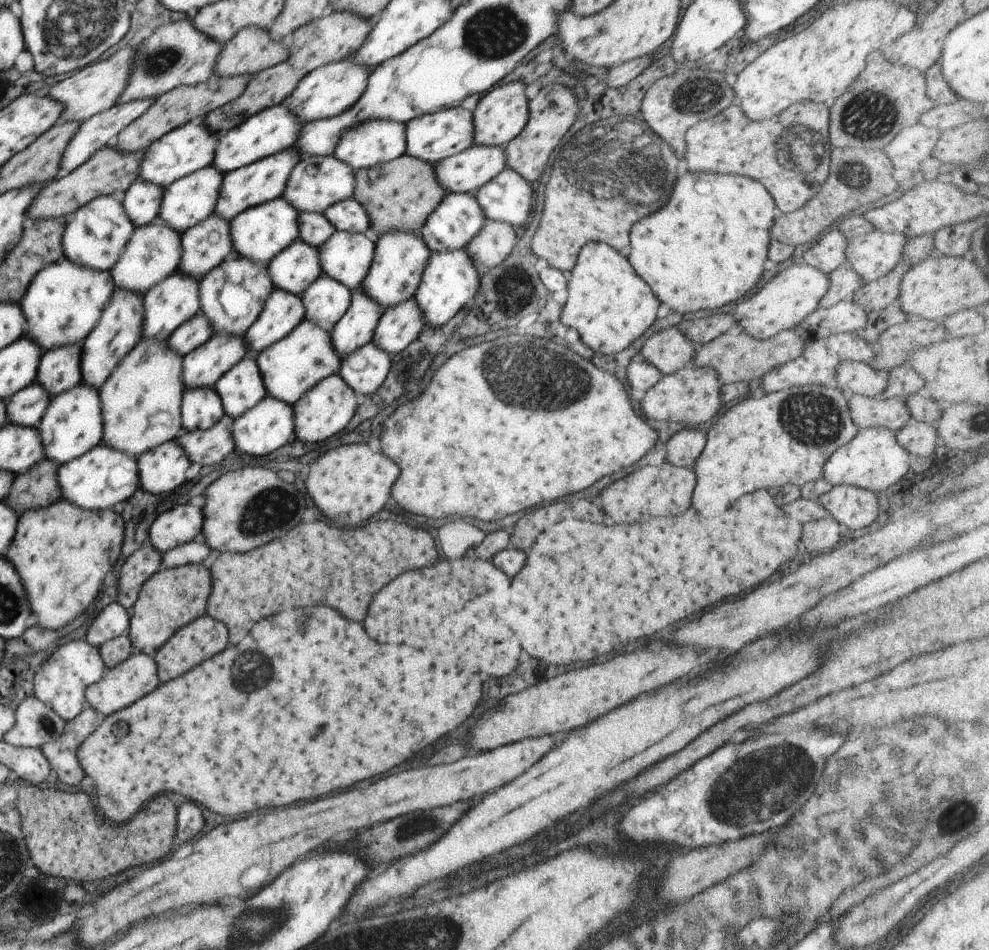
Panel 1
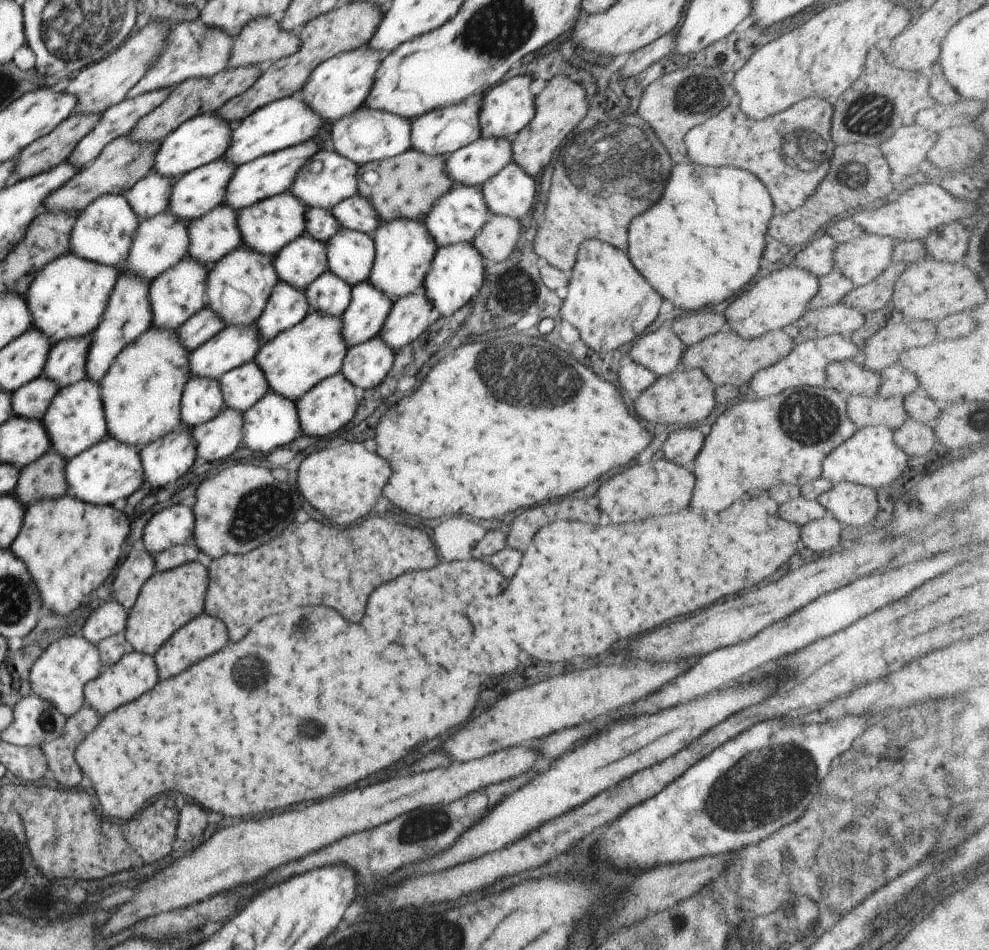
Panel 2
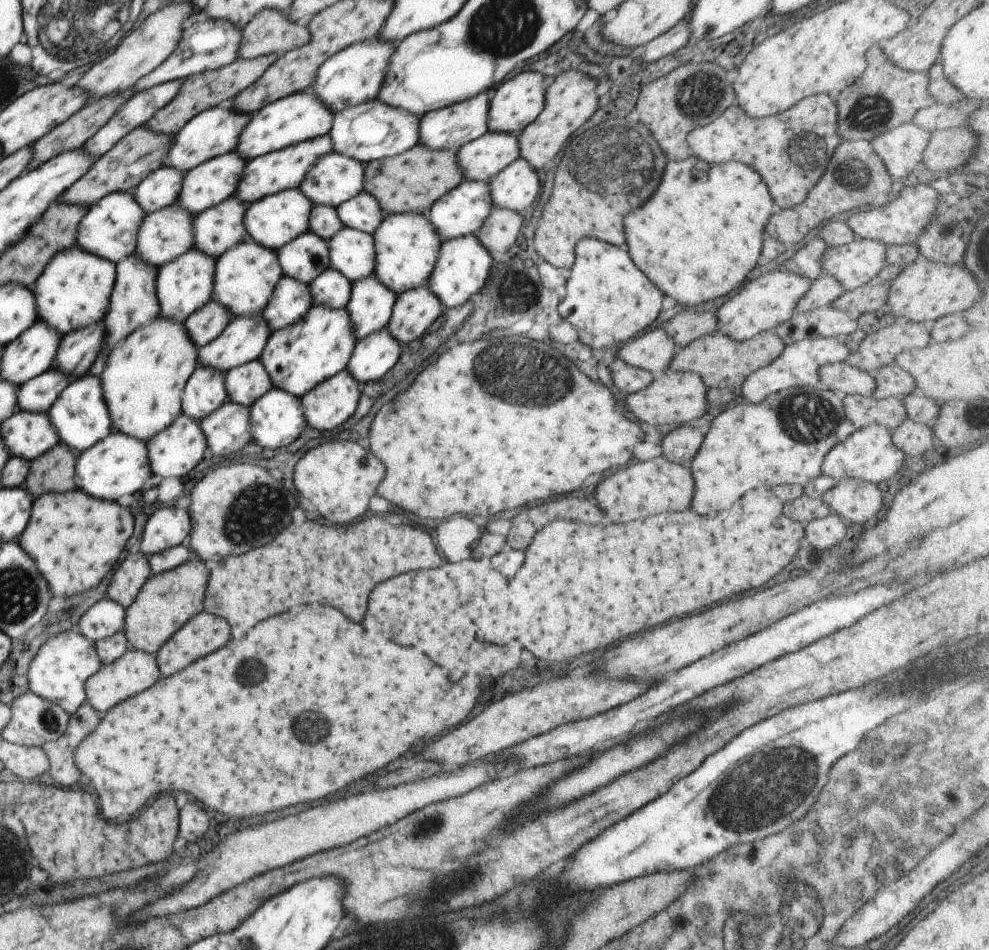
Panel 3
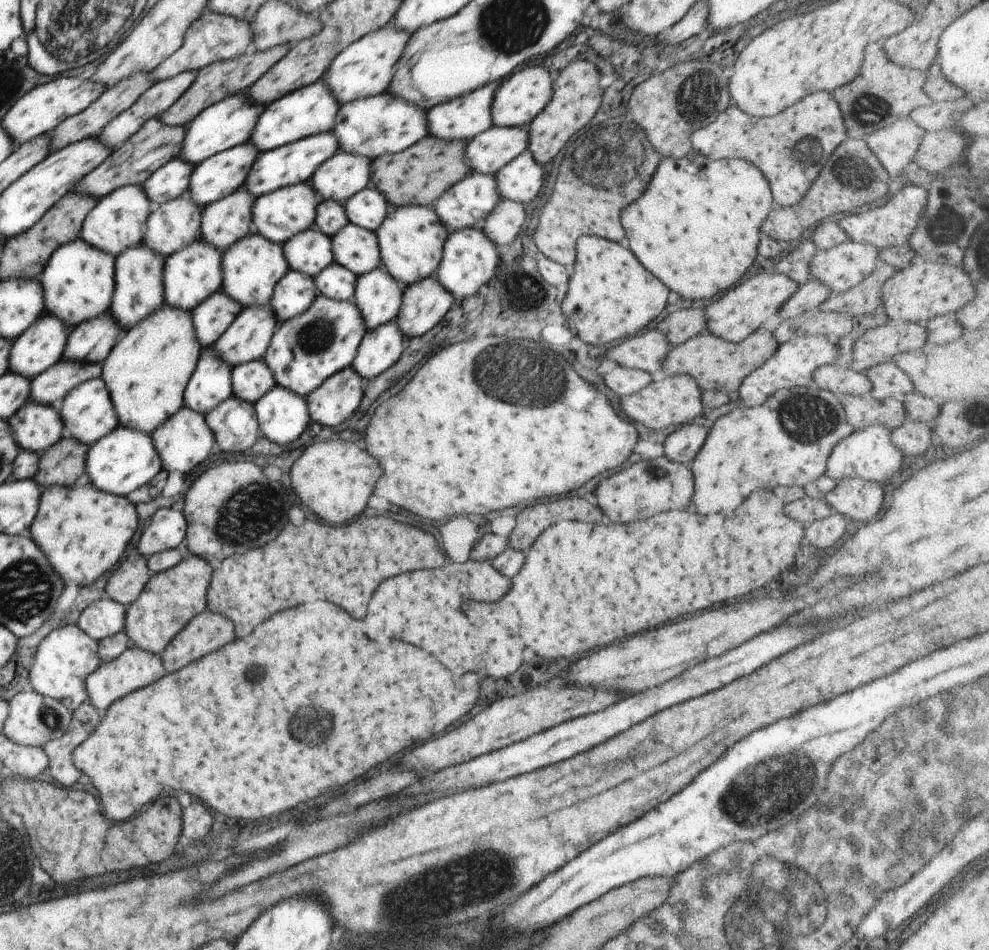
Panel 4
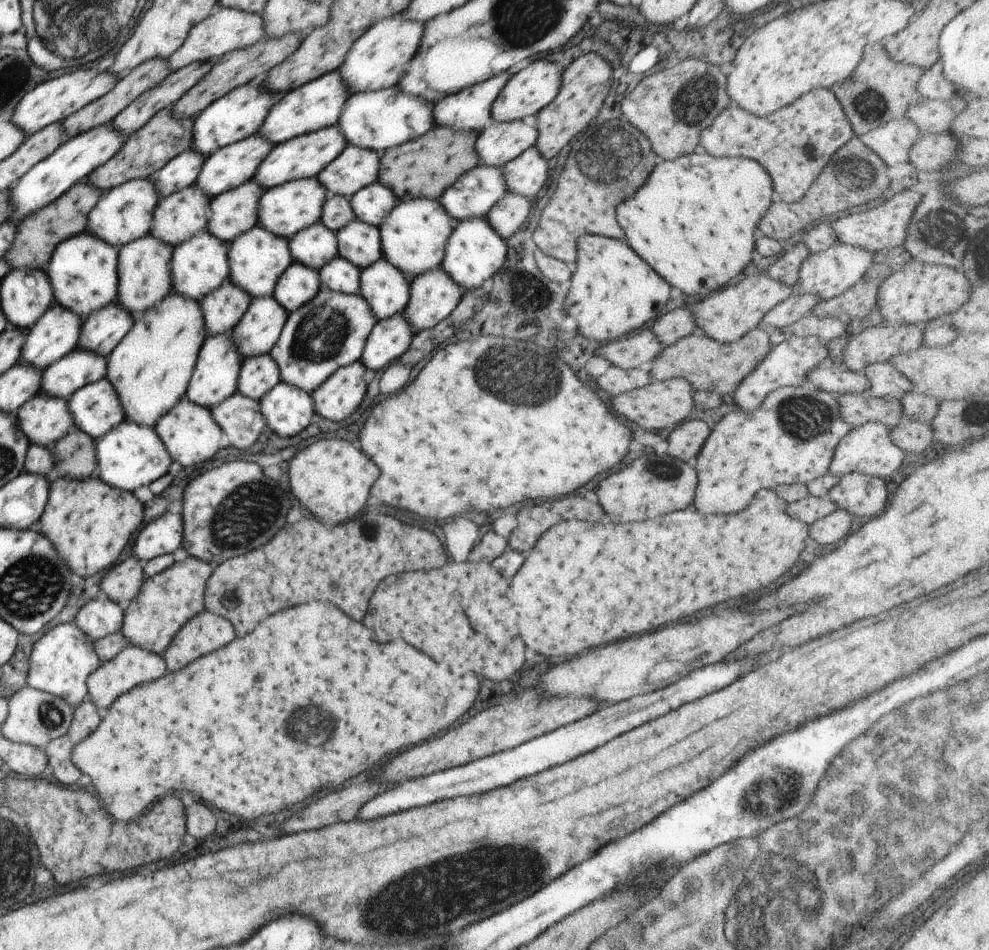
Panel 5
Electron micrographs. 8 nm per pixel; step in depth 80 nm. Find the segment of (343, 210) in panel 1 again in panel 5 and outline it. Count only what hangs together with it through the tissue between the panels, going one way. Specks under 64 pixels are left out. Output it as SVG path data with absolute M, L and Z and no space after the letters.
M378 181L362 188L349 199L353 218L378 228L400 203L396 194Z

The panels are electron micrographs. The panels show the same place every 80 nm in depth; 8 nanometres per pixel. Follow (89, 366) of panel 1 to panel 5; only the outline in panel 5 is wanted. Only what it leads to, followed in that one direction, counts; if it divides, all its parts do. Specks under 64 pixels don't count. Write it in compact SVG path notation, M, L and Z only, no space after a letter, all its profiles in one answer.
M144 236L126 244L118 250L118 295L117 301L122 308L130 312L131 317L148 312L148 308L156 306L160 300L172 293L172 270L170 260L172 259L173 248L160 242L154 236Z

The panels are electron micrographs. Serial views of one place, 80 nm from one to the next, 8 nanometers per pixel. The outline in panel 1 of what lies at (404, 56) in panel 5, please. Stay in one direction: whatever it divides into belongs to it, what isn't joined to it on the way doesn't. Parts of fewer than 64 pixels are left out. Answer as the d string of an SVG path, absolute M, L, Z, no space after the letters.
M352 57L316 68L300 80L298 86L292 90L292 94L286 98L284 106L305 123L340 116L358 102L358 98L366 90L368 76L372 70L368 66L356 64Z

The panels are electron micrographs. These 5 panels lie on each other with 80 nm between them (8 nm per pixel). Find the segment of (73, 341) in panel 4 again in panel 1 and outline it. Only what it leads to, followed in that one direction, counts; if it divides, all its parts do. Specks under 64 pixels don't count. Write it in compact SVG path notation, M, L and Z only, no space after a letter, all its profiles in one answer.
M78 343L72 344L72 346L60 346L60 348L45 351L41 356L36 382L40 383L41 387L44 387L48 391L50 398L82 382L81 353L82 345Z

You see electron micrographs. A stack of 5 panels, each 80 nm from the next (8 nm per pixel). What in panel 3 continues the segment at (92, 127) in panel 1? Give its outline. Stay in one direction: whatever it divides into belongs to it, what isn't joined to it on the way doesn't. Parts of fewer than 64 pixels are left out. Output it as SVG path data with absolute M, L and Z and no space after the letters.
M174 79L173 81L153 86L152 88L136 93L129 101L102 127L92 138L89 138L82 148L98 160L106 154L120 139L123 139L135 128L146 125L147 122L159 111L162 110L183 86L184 80Z

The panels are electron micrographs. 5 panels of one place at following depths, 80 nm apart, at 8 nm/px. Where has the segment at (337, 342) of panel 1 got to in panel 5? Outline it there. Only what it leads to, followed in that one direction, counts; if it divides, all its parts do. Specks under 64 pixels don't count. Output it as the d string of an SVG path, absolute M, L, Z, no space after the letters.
M384 257L360 272L360 296L368 302L376 322L405 311L410 284L402 270L390 266Z

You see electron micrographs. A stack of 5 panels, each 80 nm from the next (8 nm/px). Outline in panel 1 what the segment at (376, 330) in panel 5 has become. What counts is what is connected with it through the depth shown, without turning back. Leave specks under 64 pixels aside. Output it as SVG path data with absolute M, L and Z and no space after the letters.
M371 341L342 359L338 373L348 386L366 396L382 386L391 368L391 356Z

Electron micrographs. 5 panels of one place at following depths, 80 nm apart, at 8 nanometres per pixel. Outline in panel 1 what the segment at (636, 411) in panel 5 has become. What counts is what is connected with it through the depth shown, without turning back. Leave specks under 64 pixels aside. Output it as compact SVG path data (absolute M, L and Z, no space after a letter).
M692 361L671 375L664 375L652 388L648 389L648 392L645 392L640 406L642 412L652 420L704 424L707 420L712 420L712 416L722 407L721 386L716 371L712 368L697 367Z

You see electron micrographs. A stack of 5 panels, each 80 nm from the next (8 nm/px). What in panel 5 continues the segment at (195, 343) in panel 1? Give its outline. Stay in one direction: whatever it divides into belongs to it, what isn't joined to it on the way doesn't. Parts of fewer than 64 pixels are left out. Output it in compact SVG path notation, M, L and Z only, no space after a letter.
M230 279L213 290L200 302L207 336L218 336L234 329L250 307L250 296L236 288Z

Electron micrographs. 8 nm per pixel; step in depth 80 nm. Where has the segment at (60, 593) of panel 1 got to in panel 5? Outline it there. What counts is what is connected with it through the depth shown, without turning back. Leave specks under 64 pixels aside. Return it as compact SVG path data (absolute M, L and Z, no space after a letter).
M95 474L84 479L62 475L50 483L49 499L36 526L38 531L56 544L60 556L68 562L72 572L82 578L112 568L144 520L142 501L133 491L106 484Z

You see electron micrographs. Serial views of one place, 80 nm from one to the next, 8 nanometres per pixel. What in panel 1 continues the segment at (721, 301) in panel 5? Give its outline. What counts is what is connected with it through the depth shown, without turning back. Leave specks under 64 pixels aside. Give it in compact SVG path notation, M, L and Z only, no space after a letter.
M803 261L792 263L789 268L778 272L760 290L746 296L734 308L734 318L738 329L750 334L752 338L768 339L778 332L794 329L812 313L820 308L820 300L830 288L829 271L818 270Z

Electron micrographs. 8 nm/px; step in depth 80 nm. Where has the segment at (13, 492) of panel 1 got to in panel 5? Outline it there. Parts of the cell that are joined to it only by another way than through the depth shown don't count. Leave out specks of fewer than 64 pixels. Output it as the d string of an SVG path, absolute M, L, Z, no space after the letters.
M74 428L66 433L60 440L57 440L52 446L55 468L49 479L61 477L72 477L73 479L84 479L95 474L97 470L96 447L97 440L94 440L87 432L82 429Z

